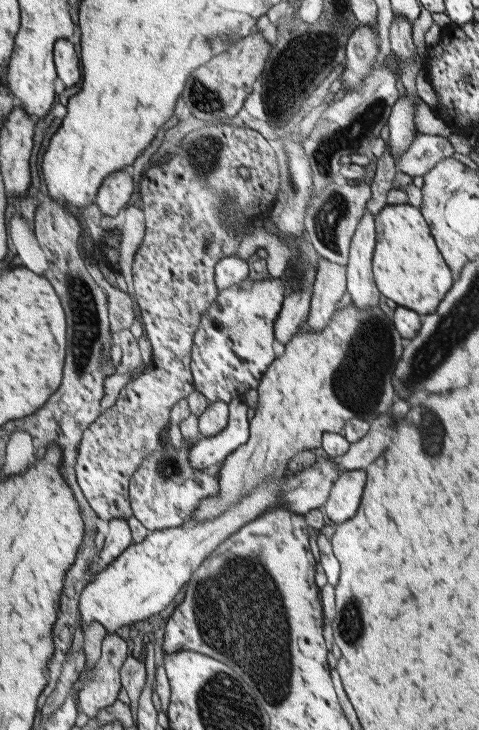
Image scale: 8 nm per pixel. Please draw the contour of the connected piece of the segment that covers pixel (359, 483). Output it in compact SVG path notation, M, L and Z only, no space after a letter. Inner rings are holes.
M365 469L342 471L333 484L332 496L322 507L322 511L334 523L350 520L356 514L362 498L362 490L367 482Z

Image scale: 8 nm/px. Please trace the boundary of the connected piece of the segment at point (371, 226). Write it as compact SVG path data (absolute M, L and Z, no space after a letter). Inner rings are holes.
M365 210L352 237L346 266L348 294L352 297L352 304L362 309L379 307L382 296L372 275L375 242L375 217L369 210Z

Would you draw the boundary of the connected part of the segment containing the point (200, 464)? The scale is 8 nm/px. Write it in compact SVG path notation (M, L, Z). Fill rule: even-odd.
M238 396L228 400L228 424L226 428L223 428L222 432L219 432L216 436L200 436L198 443L194 444L189 450L190 461L197 470L208 470L212 466L221 465L229 454L247 443L250 434L247 414L248 406Z

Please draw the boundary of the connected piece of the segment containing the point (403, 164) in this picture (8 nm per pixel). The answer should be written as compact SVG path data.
M417 133L412 146L400 158L396 158L395 166L412 177L424 176L454 152L454 147L446 136Z

